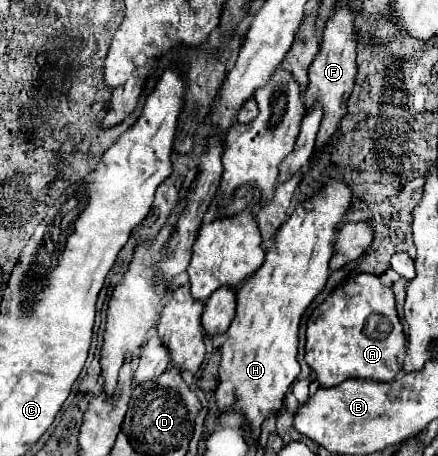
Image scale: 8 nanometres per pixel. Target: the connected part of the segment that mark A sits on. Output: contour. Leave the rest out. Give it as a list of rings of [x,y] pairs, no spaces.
[[[353,274],[347,282],[337,286],[325,300],[319,304],[309,320],[307,320],[307,344],[305,344],[305,360],[315,372],[317,382],[323,388],[331,388],[351,378],[371,380],[371,382],[391,382],[397,372],[403,368],[407,350],[407,338],[403,332],[403,324],[399,320],[395,298],[391,288],[383,286],[375,274]]]

